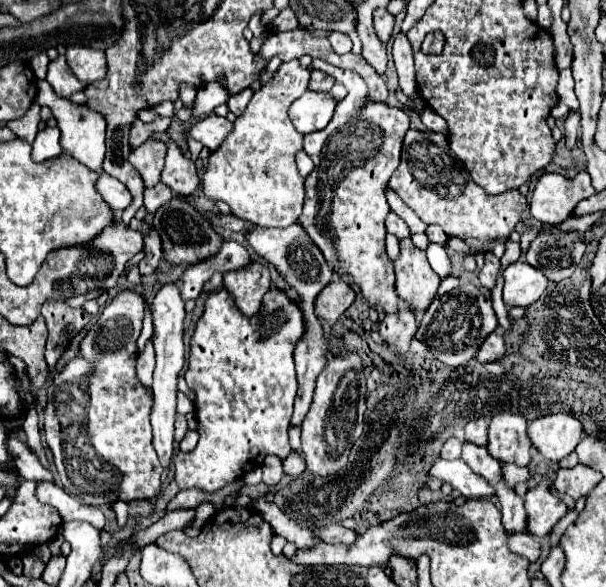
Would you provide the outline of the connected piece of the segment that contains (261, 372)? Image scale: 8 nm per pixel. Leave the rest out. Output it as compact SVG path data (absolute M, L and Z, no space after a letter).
M226 288L212 292L206 300L206 310L198 320L192 336L190 368L186 372L186 384L196 392L196 418L200 422L198 446L184 454L178 452L174 458L176 482L180 488L202 488L216 492L228 482L242 478L246 472L258 468L268 454L286 458L290 452L289 428L292 417L292 402L296 396L296 372L294 372L294 346L304 332L304 318L294 302L276 288L270 288L264 296L258 316L246 318L234 306L232 296Z

